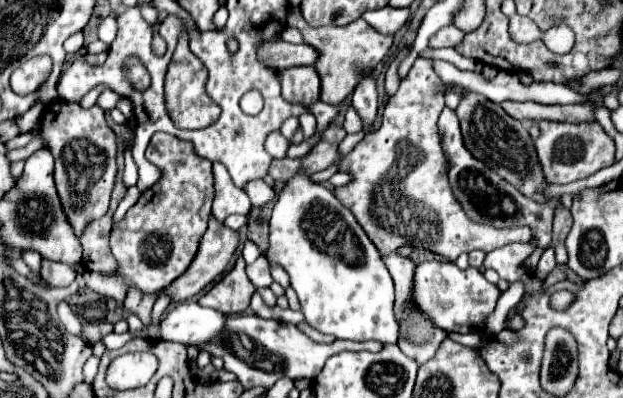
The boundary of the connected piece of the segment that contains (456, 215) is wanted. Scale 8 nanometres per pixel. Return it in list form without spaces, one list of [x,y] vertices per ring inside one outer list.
[[[417,58],[409,76],[401,82],[399,90],[389,98],[383,110],[381,128],[371,134],[365,134],[365,138],[343,158],[341,172],[347,170],[349,174],[355,174],[355,182],[335,188],[335,196],[355,214],[355,218],[359,220],[359,224],[363,226],[363,230],[367,232],[367,236],[381,254],[389,254],[391,250],[397,250],[401,246],[419,246],[443,256],[445,260],[455,262],[463,252],[467,254],[473,250],[491,252],[511,242],[529,242],[533,234],[529,226],[495,228],[487,224],[477,224],[465,214],[463,206],[453,196],[447,180],[449,164],[443,154],[441,136],[437,130],[437,118],[445,108],[443,96],[435,94],[435,86],[439,86],[439,82],[441,80],[433,70],[431,60]]]

